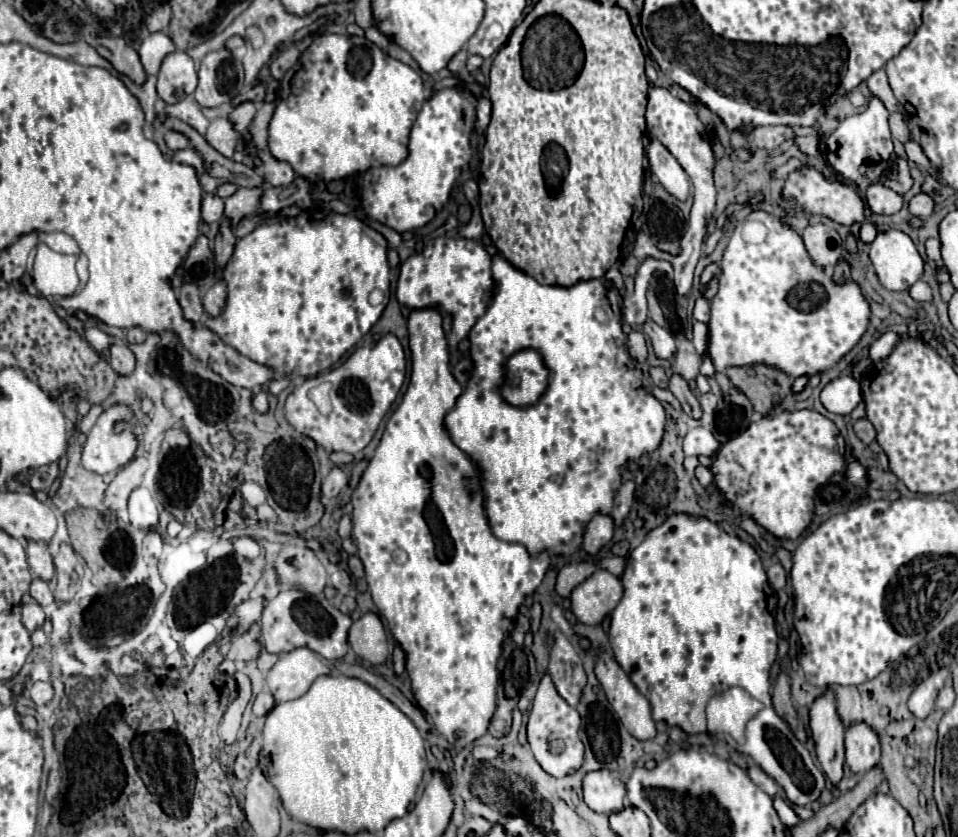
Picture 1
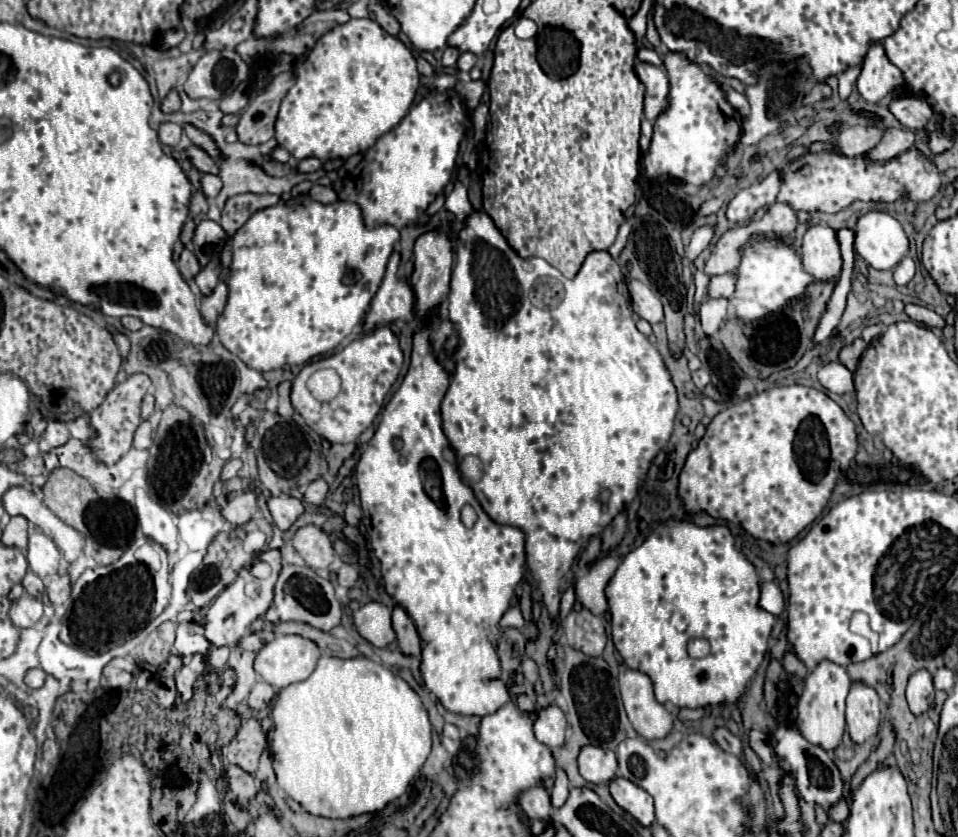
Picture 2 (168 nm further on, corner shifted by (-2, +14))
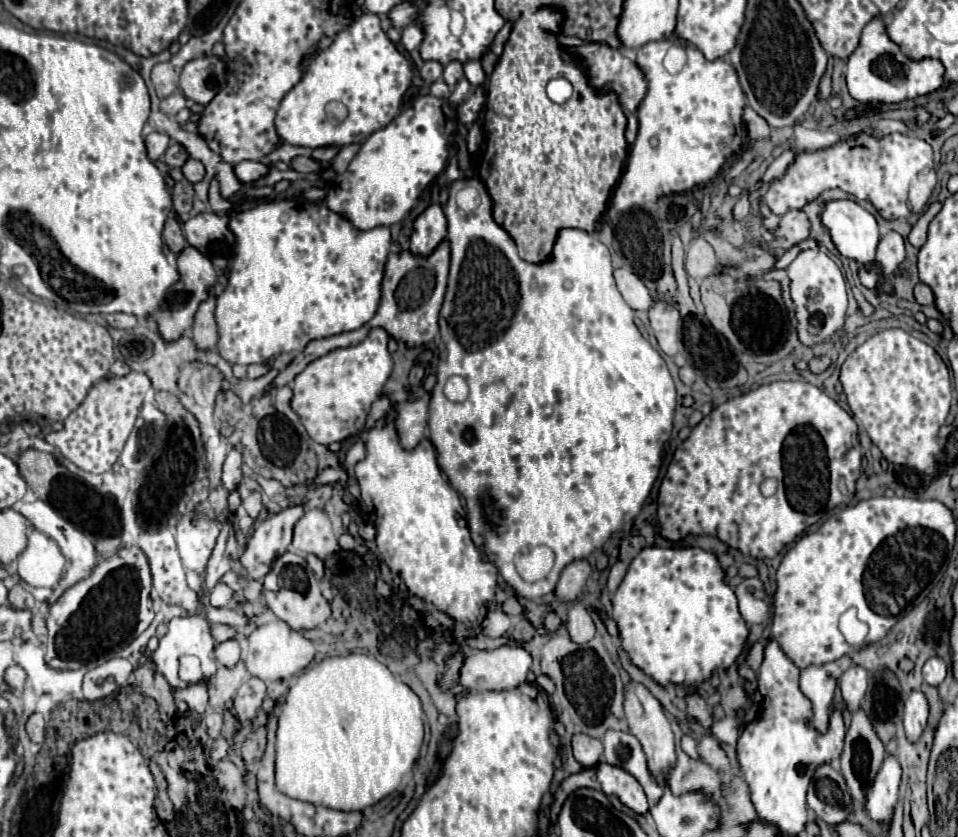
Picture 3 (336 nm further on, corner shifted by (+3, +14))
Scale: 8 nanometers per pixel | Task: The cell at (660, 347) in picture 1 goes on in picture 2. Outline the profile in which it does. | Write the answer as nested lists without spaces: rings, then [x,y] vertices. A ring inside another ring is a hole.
[[[631,279],[627,287],[631,295],[631,307],[641,319],[649,321],[651,325],[663,321],[663,305],[647,285],[643,285],[637,279]]]

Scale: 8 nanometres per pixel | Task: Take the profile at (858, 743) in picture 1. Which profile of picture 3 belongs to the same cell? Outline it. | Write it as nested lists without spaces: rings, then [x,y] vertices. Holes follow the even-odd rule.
[[[852,665],[842,677],[840,677],[840,691],[842,691],[842,699],[844,705],[850,713],[860,709],[862,697],[866,695],[868,689],[868,673],[864,667]]]

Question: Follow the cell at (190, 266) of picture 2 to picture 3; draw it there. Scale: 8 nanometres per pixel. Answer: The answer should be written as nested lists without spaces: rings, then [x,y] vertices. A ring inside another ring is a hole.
[[[170,217],[168,221],[166,221],[166,225],[164,225],[164,243],[172,249],[172,253],[174,255],[178,255],[178,253],[182,253],[182,249],[186,247],[186,239],[184,239],[184,235],[182,235],[182,229],[180,229],[180,223],[174,219],[174,217]]]

